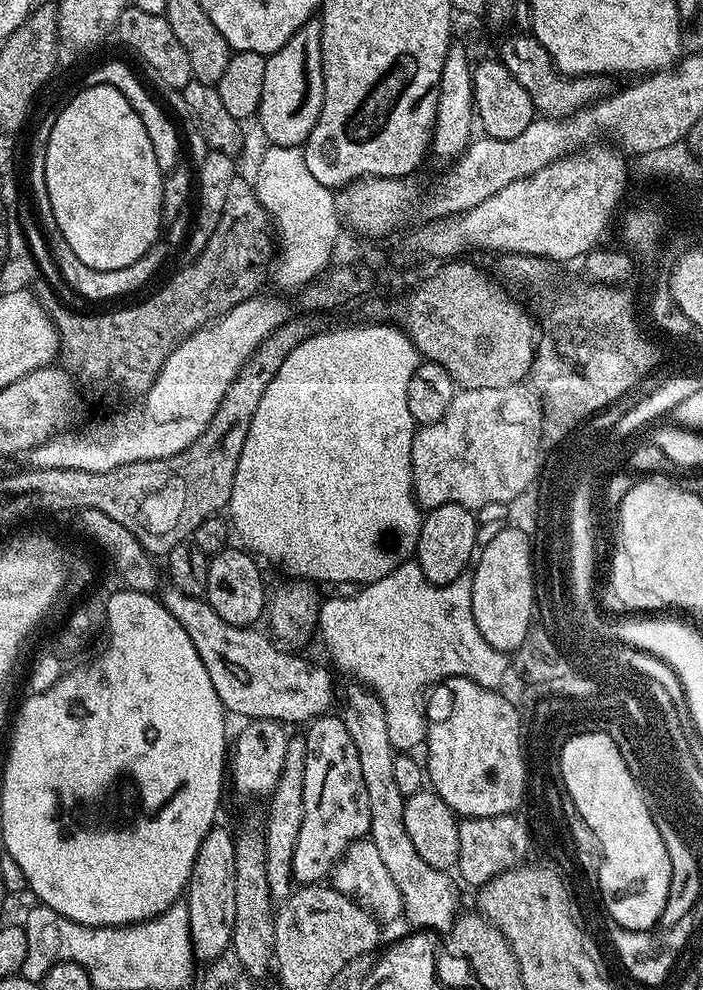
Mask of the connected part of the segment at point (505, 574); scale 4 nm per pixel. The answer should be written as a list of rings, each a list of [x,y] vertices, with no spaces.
[[[504,528],[489,538],[485,548],[483,545],[479,549],[478,559],[474,564],[472,596],[475,599],[481,633],[496,649],[505,654],[515,653],[522,642],[526,642],[526,634],[533,627],[528,623],[532,571],[527,565],[533,554],[532,540],[522,529]]]

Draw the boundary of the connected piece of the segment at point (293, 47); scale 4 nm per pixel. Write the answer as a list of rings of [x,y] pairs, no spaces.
[[[313,18],[299,28],[276,52],[266,59],[266,75],[262,82],[262,102],[258,113],[260,128],[269,145],[300,148],[322,114],[324,101],[324,63],[322,62],[322,26]]]

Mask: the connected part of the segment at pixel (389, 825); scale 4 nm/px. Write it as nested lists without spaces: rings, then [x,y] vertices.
[[[364,686],[359,687],[352,688],[345,694],[342,719],[346,730],[350,730],[350,738],[354,738],[354,746],[358,746],[358,760],[362,762],[362,774],[372,811],[370,839],[376,845],[378,854],[382,854],[382,862],[386,862],[402,894],[406,920],[420,928],[433,928],[436,932],[447,933],[461,911],[460,896],[452,885],[453,877],[447,872],[434,870],[434,866],[426,866],[426,861],[419,856],[418,850],[414,850],[410,834],[406,834],[406,798],[394,782],[394,749],[388,737],[386,710],[375,692]]]

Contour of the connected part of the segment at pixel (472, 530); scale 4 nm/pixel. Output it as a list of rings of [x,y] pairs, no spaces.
[[[443,504],[423,517],[414,560],[432,584],[449,584],[469,571],[478,552],[476,516],[473,509],[461,504]]]

